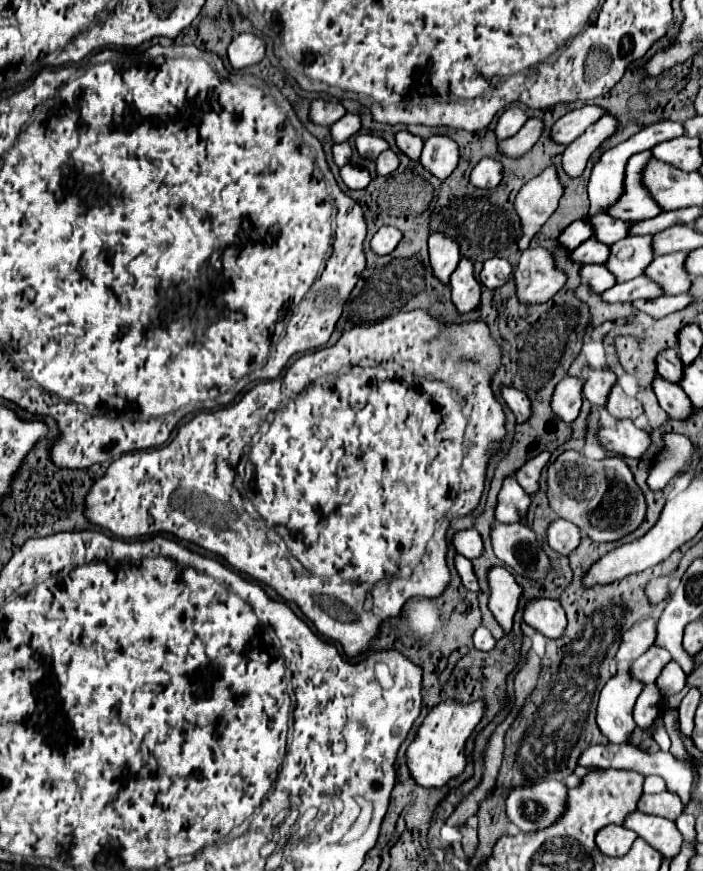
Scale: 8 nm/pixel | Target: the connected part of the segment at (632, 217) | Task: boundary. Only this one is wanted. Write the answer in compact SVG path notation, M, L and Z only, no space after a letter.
M642 151L630 157L626 165L626 173L624 173L624 197L620 197L620 201L616 201L612 209L606 209L610 217L636 223L642 219L656 217L660 213L660 207L650 199L640 179L640 173L650 157L652 157L650 151Z

